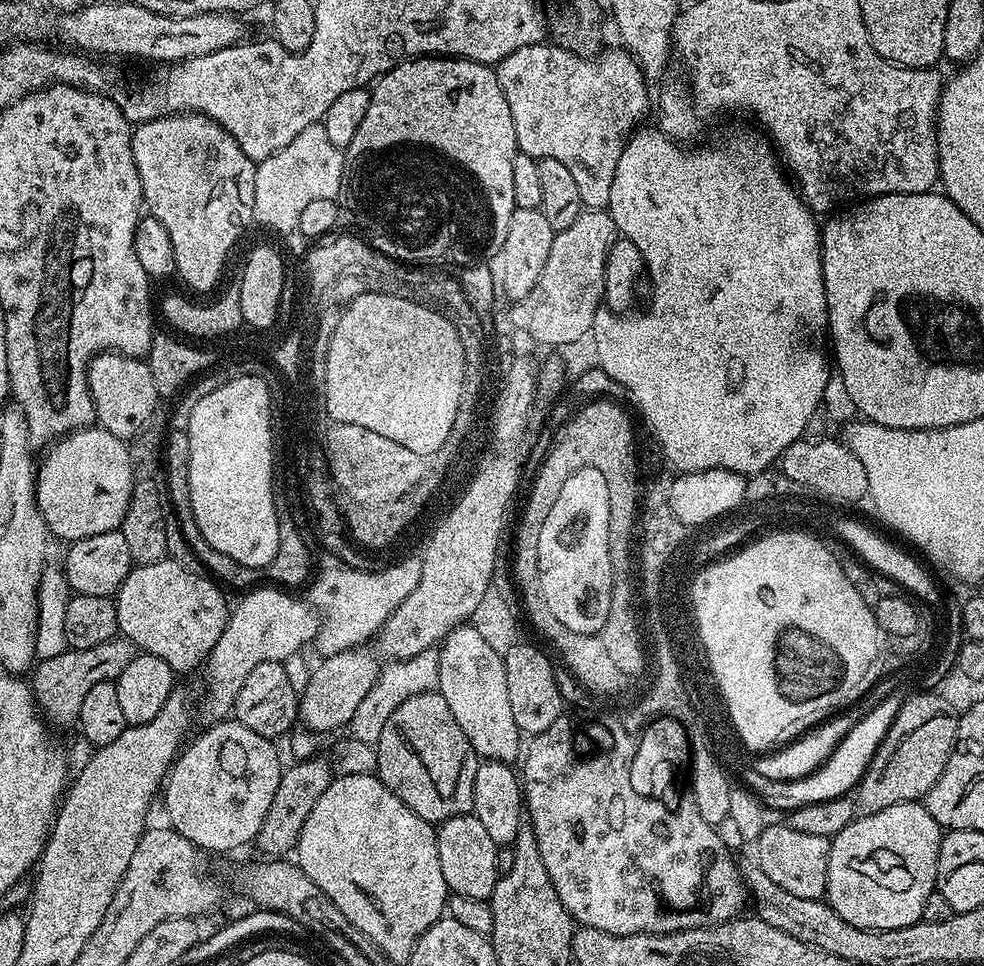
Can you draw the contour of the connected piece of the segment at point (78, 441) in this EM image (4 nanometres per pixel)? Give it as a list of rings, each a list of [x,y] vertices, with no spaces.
[[[89,426],[53,443],[44,454],[44,461],[35,469],[36,501],[49,533],[71,542],[117,531],[134,483],[127,443],[102,427]]]

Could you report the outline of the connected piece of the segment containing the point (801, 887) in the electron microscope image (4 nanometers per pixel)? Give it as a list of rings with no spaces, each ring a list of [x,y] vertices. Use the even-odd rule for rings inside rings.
[[[787,822],[769,823],[755,840],[755,859],[760,868],[774,882],[774,886],[782,886],[794,898],[810,898],[824,900],[828,890],[828,871],[830,870],[831,839],[818,834],[802,834],[802,830],[794,830]]]

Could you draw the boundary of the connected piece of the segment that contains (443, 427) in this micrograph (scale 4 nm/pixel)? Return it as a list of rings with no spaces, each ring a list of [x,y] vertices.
[[[386,292],[362,294],[350,301],[330,338],[324,411],[352,424],[382,430],[384,436],[392,435],[401,443],[416,445],[416,452],[428,452],[427,446],[446,442],[454,426],[465,375],[464,347],[454,326],[442,313],[417,304],[408,296],[390,296]]]

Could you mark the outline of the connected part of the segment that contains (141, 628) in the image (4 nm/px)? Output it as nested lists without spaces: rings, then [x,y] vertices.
[[[172,559],[135,565],[114,599],[119,635],[135,644],[141,653],[162,658],[173,673],[180,674],[192,672],[207,661],[218,638],[222,638],[222,630],[226,630],[230,600],[228,604],[225,589],[215,579],[199,571],[191,572]]]

